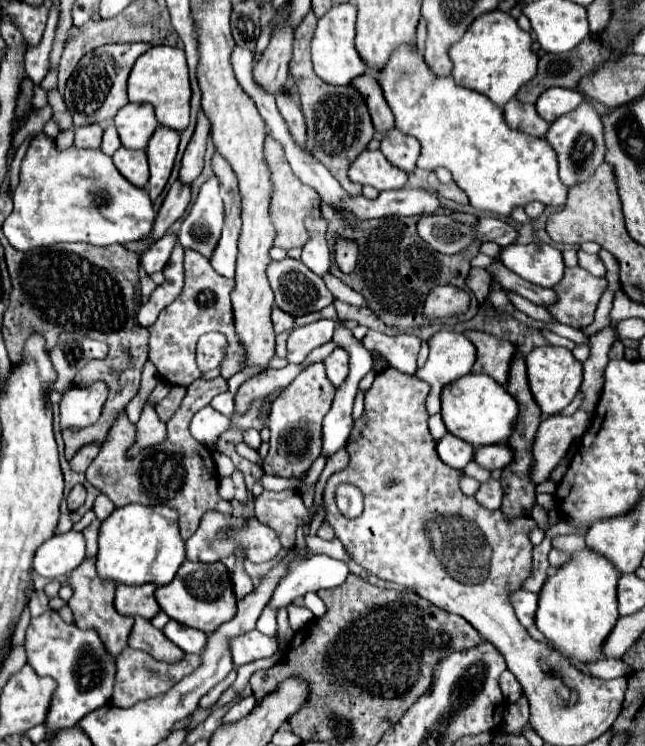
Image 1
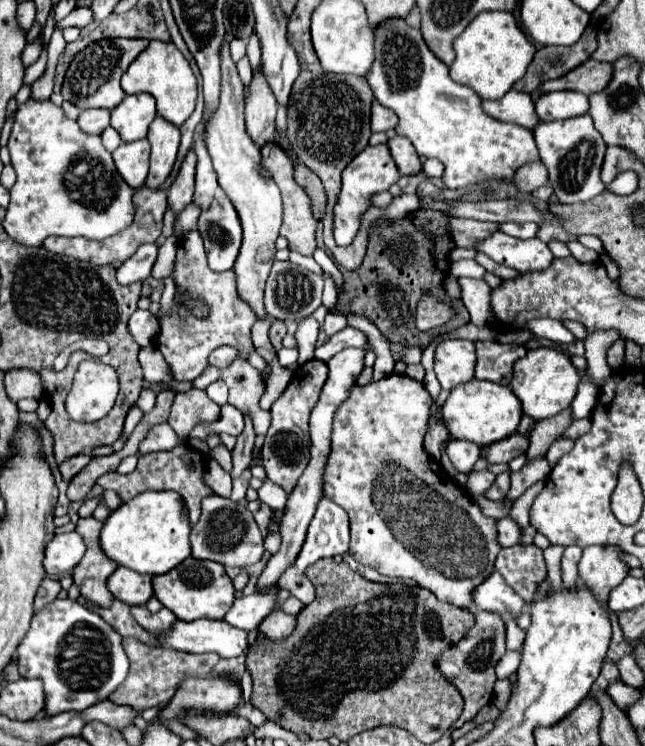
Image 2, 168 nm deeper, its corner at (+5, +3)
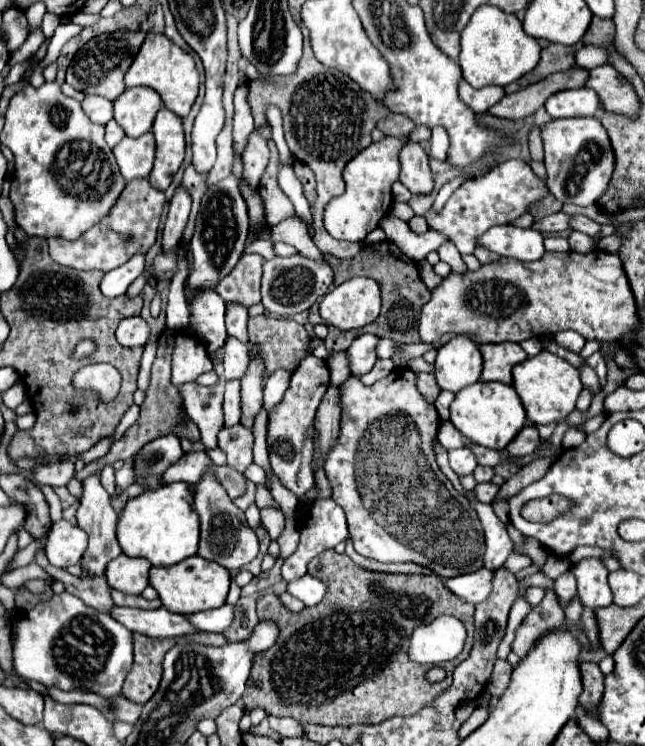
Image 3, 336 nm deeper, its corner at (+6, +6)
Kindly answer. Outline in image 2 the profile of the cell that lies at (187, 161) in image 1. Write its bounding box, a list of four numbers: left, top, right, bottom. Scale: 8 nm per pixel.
[167,149,195,217]

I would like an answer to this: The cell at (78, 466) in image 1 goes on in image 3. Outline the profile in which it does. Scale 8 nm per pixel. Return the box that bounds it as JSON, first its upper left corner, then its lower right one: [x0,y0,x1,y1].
[34,460,74,488]

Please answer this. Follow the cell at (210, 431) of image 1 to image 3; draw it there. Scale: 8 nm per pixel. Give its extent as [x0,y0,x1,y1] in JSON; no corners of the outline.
[224,380,240,427]

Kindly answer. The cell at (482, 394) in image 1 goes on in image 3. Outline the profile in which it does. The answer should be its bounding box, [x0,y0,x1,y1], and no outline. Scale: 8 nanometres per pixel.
[450,382,526,450]

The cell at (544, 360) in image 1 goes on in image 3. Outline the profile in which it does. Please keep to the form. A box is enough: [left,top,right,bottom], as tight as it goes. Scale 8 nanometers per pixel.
[512,350,582,424]

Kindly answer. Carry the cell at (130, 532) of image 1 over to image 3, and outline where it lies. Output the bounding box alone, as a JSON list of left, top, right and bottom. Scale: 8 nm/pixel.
[116,482,200,566]

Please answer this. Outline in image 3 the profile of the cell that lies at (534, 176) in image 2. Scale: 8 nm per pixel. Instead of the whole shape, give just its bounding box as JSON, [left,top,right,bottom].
[528,128,544,162]

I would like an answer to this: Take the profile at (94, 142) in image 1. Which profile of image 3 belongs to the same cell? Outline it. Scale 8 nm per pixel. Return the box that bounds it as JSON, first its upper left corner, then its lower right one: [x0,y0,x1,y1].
[82,96,114,124]

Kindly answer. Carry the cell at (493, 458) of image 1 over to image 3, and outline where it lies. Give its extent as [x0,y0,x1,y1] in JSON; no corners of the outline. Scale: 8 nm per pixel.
[506,426,540,456]

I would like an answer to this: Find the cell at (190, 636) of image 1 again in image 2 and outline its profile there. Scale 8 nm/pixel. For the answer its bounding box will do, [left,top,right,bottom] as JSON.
[131,605,175,635]

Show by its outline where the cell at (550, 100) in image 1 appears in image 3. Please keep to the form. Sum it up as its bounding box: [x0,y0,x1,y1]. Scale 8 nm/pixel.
[544,88,600,118]

